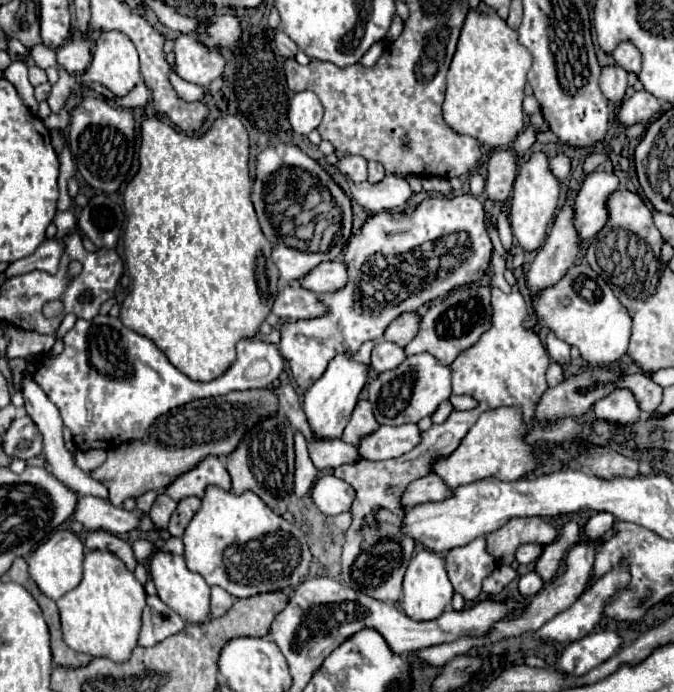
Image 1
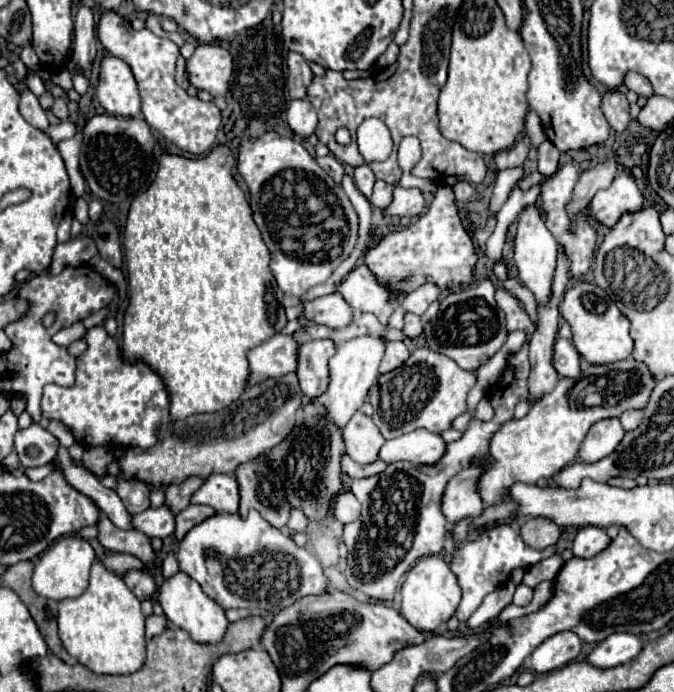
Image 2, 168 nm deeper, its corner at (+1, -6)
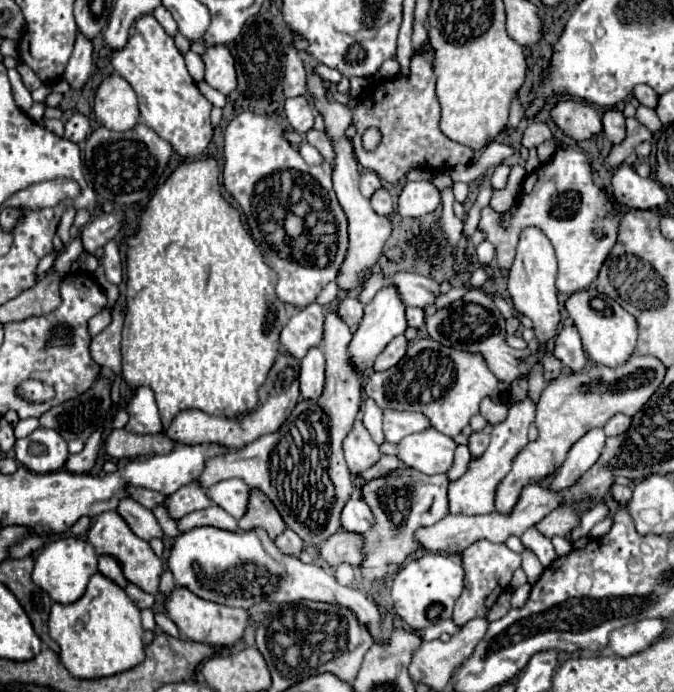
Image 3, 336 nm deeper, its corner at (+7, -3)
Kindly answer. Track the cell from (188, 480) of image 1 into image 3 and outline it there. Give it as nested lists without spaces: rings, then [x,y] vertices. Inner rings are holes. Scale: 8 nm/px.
[[[230,478],[230,480],[222,480],[214,486],[210,486],[208,496],[212,502],[216,502],[228,514],[232,514],[236,520],[240,520],[248,510],[250,486],[240,478]]]

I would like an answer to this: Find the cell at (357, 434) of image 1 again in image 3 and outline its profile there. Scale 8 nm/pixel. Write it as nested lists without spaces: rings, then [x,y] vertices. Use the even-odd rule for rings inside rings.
[[[356,420],[354,430],[344,440],[344,458],[346,458],[352,480],[358,480],[364,470],[368,470],[380,460],[380,456],[382,454],[378,450],[378,444],[372,440],[364,424]]]

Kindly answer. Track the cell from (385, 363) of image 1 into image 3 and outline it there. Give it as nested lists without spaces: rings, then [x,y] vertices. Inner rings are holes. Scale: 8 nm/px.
[[[400,334],[398,338],[394,338],[374,360],[374,370],[376,372],[382,372],[382,370],[388,370],[392,366],[396,366],[404,354],[406,354],[406,348],[408,348],[408,338],[404,334]]]

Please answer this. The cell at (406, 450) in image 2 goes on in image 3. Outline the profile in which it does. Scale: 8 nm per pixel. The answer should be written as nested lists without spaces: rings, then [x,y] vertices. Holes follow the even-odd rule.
[[[434,428],[424,430],[422,434],[412,434],[398,446],[388,442],[380,446],[382,454],[396,454],[406,466],[428,476],[448,472],[454,464],[454,450],[456,442]]]

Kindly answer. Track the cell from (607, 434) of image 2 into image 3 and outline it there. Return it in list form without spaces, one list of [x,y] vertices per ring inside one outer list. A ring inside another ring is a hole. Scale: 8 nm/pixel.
[[[594,428],[588,434],[584,434],[568,452],[566,462],[562,464],[562,468],[556,472],[550,490],[552,492],[562,492],[570,486],[574,486],[580,476],[590,470],[594,466],[594,462],[600,458],[602,448],[604,448],[606,436],[602,428]]]

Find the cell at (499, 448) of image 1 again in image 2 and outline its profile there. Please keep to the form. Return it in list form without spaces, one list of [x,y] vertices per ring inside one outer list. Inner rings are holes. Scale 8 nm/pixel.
[[[632,357],[610,363],[610,365],[590,365],[574,379],[560,379],[558,385],[544,395],[522,419],[510,419],[500,425],[488,443],[484,457],[490,461],[482,463],[482,475],[478,479],[478,495],[484,507],[500,503],[500,489],[508,489],[512,481],[540,483],[552,479],[568,463],[574,461],[588,429],[606,417],[618,417],[626,409],[640,409],[648,403],[650,391],[656,379],[648,373],[646,365],[640,365]],[[588,395],[600,395],[600,405],[586,405]]]

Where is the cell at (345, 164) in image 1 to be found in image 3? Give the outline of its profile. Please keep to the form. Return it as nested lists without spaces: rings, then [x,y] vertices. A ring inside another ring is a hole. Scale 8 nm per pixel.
[[[376,172],[362,174],[362,178],[360,178],[360,192],[362,192],[364,198],[370,198],[378,188],[382,188],[382,182],[380,182]]]

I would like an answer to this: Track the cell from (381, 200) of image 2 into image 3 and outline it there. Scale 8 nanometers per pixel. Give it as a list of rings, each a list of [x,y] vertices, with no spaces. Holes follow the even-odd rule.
[[[386,188],[378,190],[378,194],[374,194],[374,198],[372,198],[372,208],[374,208],[376,214],[380,214],[380,216],[390,216],[390,214],[392,214],[394,202],[392,202],[392,196],[388,194]]]

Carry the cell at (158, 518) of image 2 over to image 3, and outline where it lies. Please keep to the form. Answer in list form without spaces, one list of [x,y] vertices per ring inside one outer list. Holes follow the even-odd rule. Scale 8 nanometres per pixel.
[[[196,480],[182,486],[182,490],[174,492],[166,500],[166,510],[176,520],[180,520],[182,516],[186,516],[186,514],[190,514],[194,510],[202,510],[202,508],[208,508],[208,506],[212,506],[212,500],[208,498],[206,490]]]

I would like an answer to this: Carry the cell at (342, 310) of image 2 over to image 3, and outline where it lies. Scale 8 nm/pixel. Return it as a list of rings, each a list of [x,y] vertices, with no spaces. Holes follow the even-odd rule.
[[[346,296],[342,300],[338,300],[338,314],[342,314],[342,320],[356,328],[364,316],[364,304],[358,300],[358,298],[352,298],[352,296]]]

